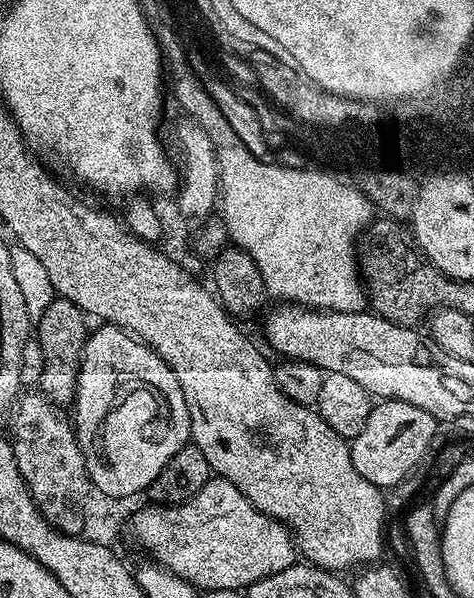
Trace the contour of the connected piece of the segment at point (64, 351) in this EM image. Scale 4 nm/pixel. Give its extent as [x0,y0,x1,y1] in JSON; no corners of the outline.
[34,298,90,405]

